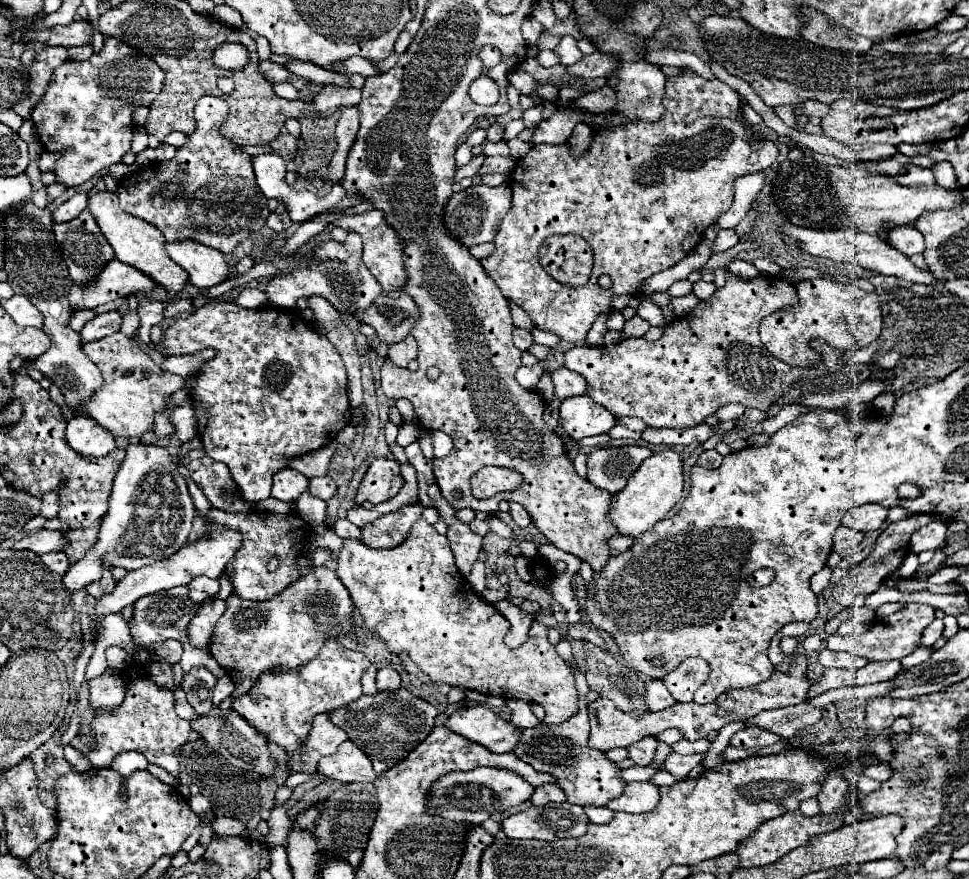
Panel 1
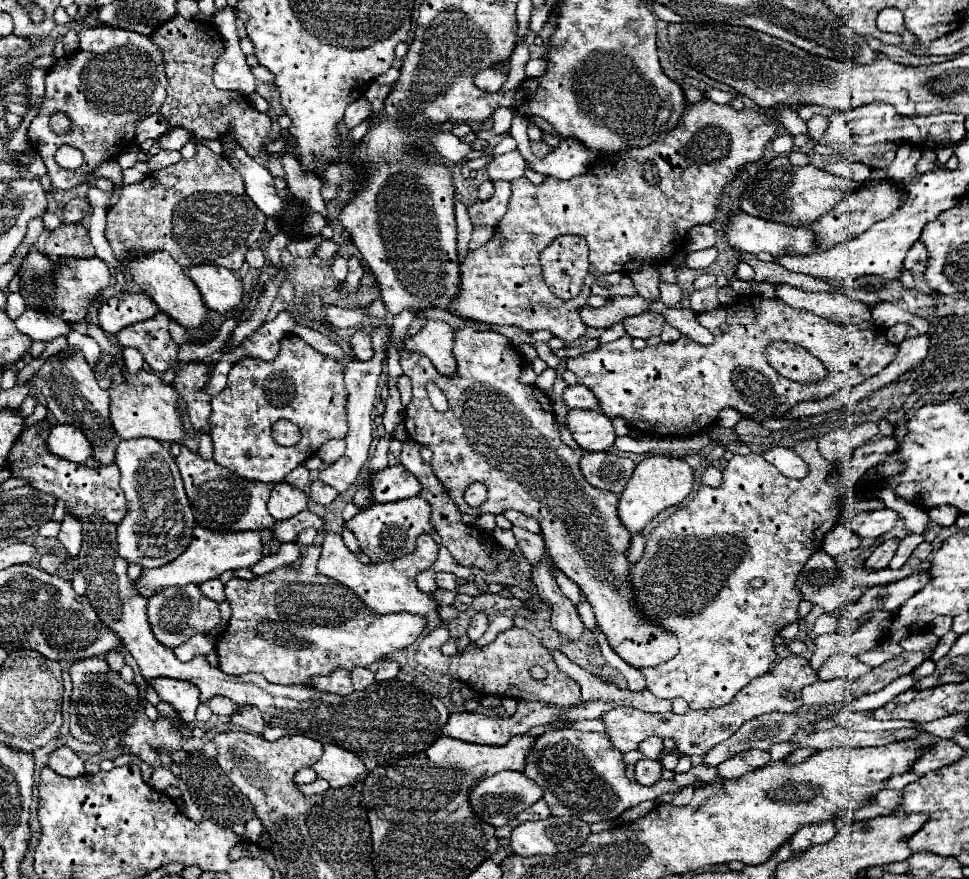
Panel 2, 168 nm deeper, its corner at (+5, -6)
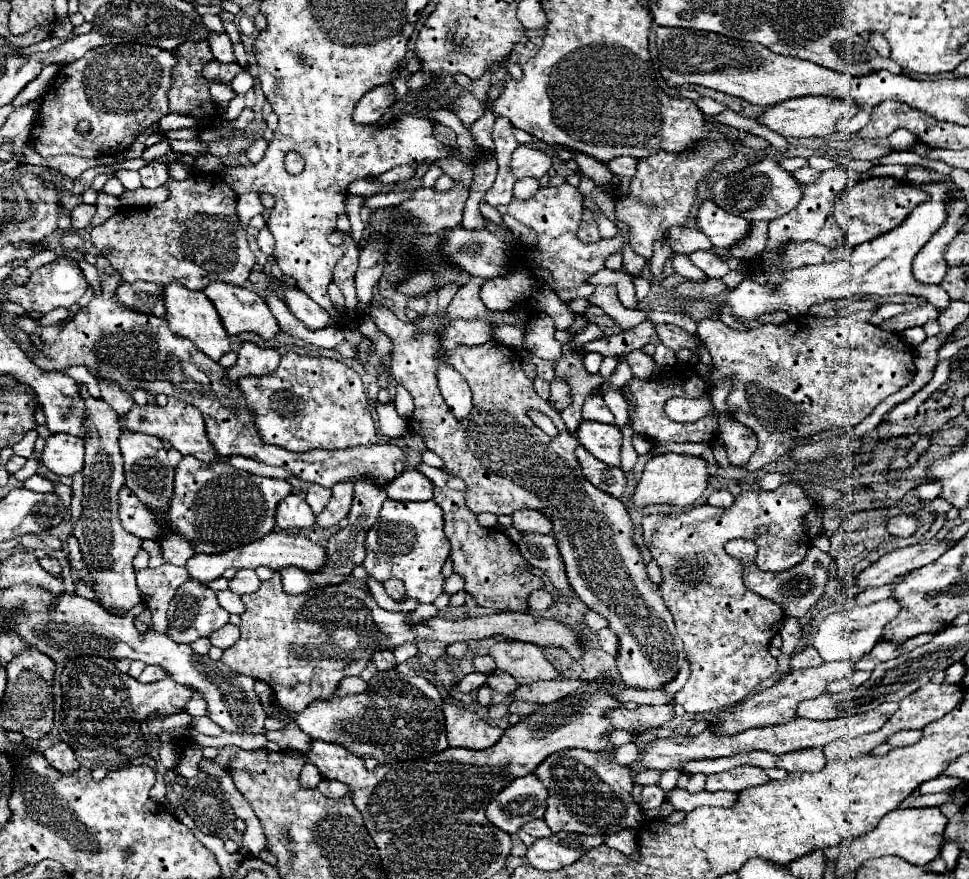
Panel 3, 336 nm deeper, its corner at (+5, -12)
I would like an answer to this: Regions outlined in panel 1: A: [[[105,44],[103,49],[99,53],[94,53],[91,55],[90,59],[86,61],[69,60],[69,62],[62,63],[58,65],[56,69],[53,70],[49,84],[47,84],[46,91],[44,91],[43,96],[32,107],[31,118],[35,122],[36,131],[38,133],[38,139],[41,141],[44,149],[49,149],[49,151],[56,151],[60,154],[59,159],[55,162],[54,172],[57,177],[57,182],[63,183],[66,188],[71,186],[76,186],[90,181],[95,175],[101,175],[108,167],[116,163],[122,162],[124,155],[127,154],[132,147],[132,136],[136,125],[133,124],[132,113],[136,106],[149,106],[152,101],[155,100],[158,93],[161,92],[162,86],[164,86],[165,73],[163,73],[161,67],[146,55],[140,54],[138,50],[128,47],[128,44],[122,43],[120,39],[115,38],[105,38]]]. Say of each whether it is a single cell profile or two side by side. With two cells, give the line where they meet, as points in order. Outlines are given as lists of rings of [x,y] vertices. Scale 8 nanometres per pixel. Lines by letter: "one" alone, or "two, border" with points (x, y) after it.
A: one

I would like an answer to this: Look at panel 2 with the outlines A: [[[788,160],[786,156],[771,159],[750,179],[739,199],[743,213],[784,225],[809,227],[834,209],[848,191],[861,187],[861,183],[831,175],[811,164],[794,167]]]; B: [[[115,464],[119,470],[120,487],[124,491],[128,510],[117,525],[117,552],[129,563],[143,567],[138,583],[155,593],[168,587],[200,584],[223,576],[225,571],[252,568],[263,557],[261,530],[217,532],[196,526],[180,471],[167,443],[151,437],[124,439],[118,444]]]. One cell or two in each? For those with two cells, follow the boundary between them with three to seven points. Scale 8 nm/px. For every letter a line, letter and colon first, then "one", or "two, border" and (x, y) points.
A: one
B: two, border (195, 525), (192, 529), (190, 542), (181, 553), (170, 562), (161, 566), (143, 568)

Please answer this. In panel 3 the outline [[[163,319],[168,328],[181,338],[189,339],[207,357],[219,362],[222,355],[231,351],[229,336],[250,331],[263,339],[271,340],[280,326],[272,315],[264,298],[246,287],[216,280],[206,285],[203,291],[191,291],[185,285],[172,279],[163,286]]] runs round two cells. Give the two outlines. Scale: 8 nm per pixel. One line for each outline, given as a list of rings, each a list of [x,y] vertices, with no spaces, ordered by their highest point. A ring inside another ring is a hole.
[[[172,279],[163,286],[163,303],[165,307],[163,319],[173,333],[192,341],[195,347],[215,362],[219,362],[222,355],[231,351],[229,336],[224,330],[218,311],[203,291],[191,291],[180,281]]]
[[[216,280],[206,285],[203,292],[218,311],[218,316],[228,336],[237,336],[245,331],[253,331],[254,334],[257,333],[263,339],[271,340],[278,333],[280,329],[278,321],[272,315],[264,298],[255,291]]]

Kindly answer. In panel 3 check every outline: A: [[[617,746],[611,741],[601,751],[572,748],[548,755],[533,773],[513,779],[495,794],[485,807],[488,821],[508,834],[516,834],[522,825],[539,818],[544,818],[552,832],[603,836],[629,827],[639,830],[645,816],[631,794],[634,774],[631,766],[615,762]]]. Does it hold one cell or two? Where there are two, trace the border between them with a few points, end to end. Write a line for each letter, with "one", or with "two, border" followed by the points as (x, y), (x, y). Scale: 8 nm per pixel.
A: two, border (533, 773), (543, 784), (547, 792), (543, 817)

